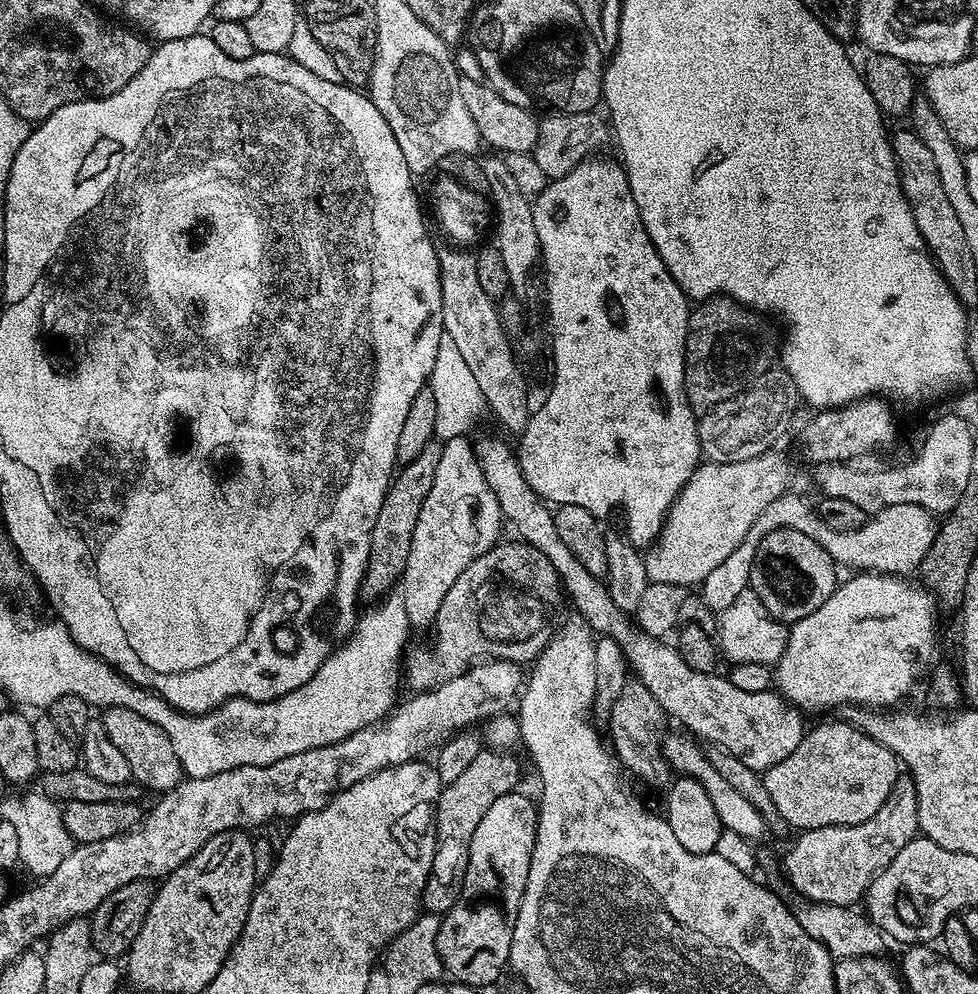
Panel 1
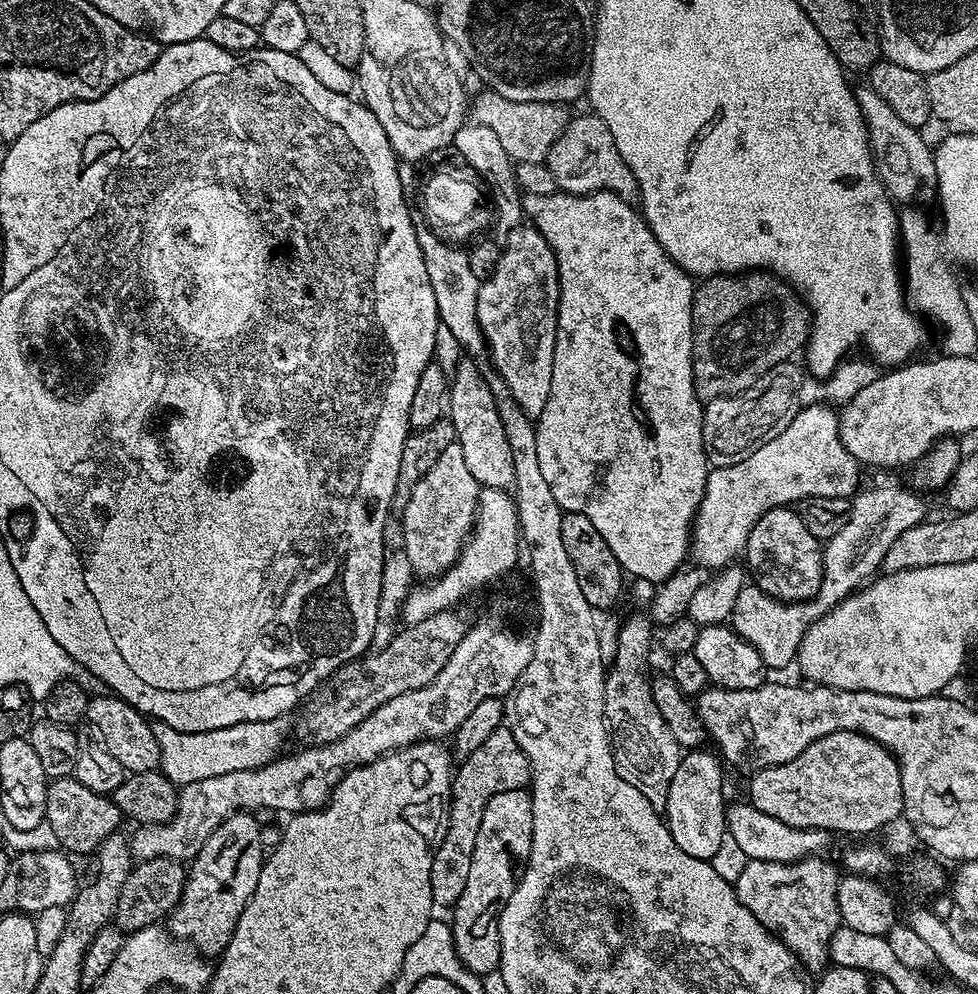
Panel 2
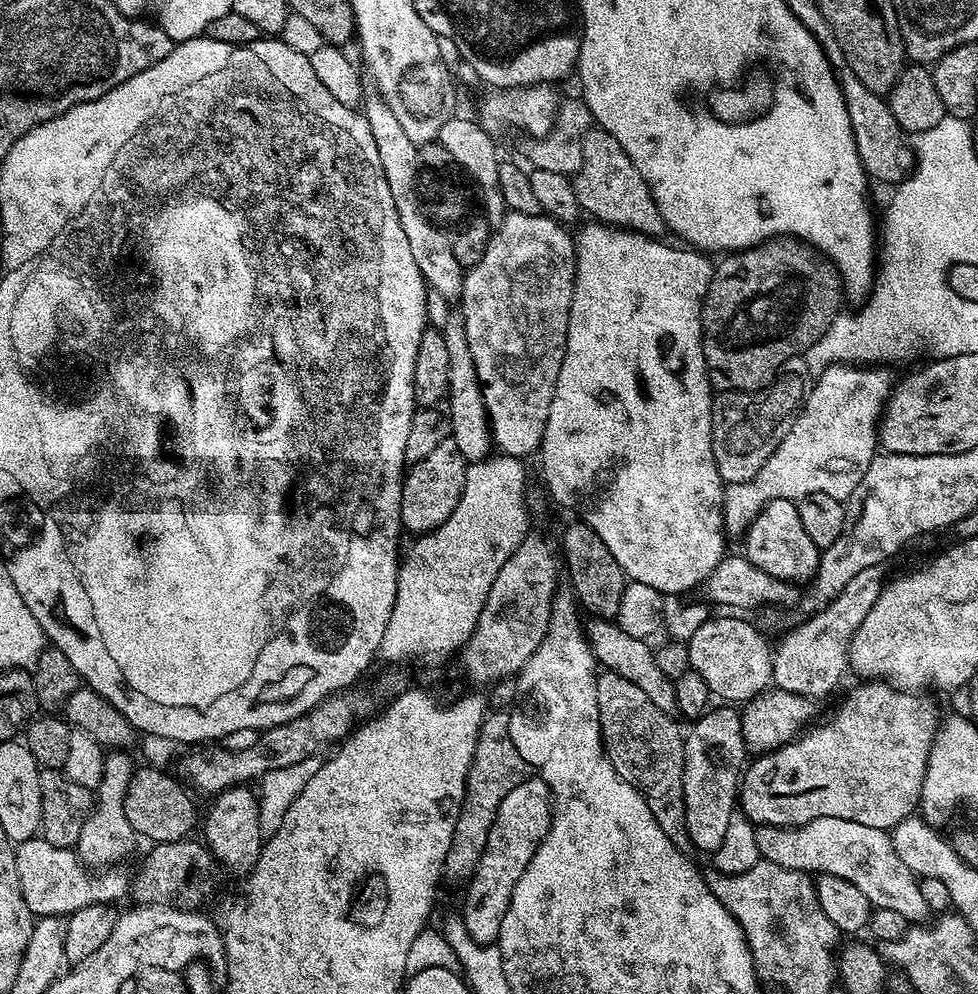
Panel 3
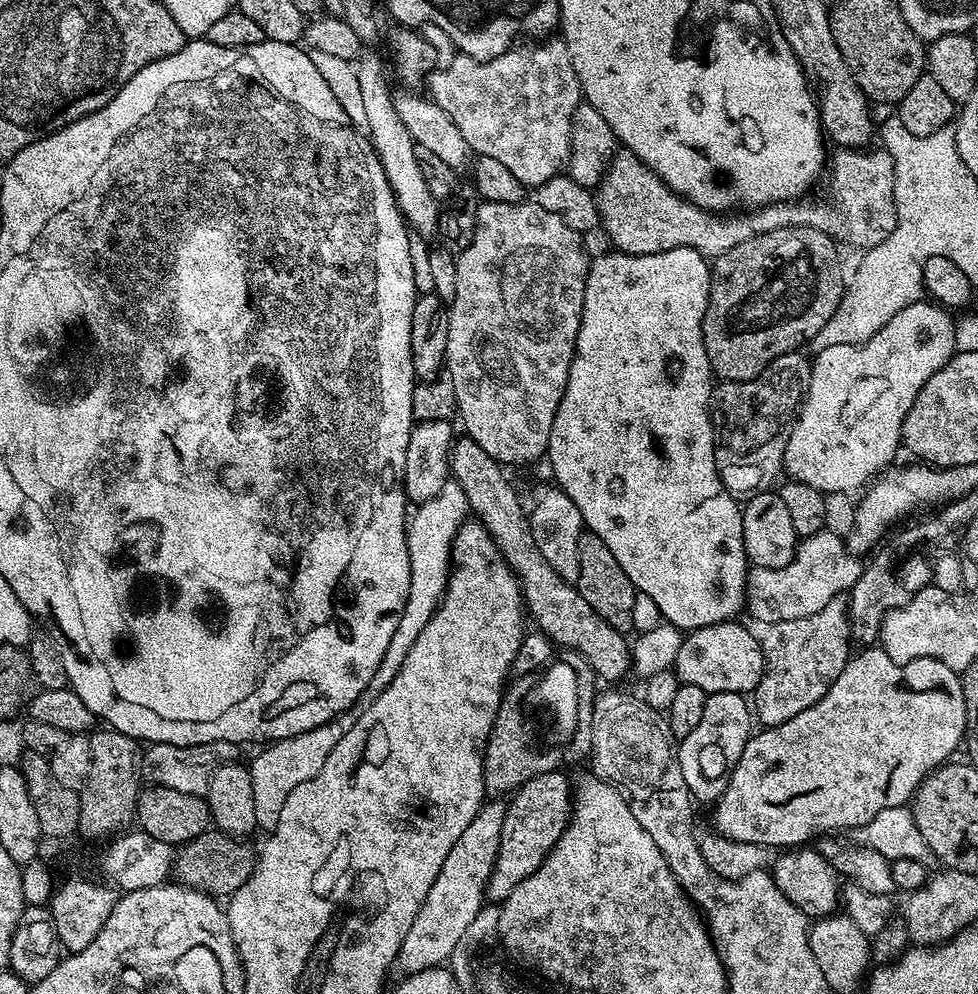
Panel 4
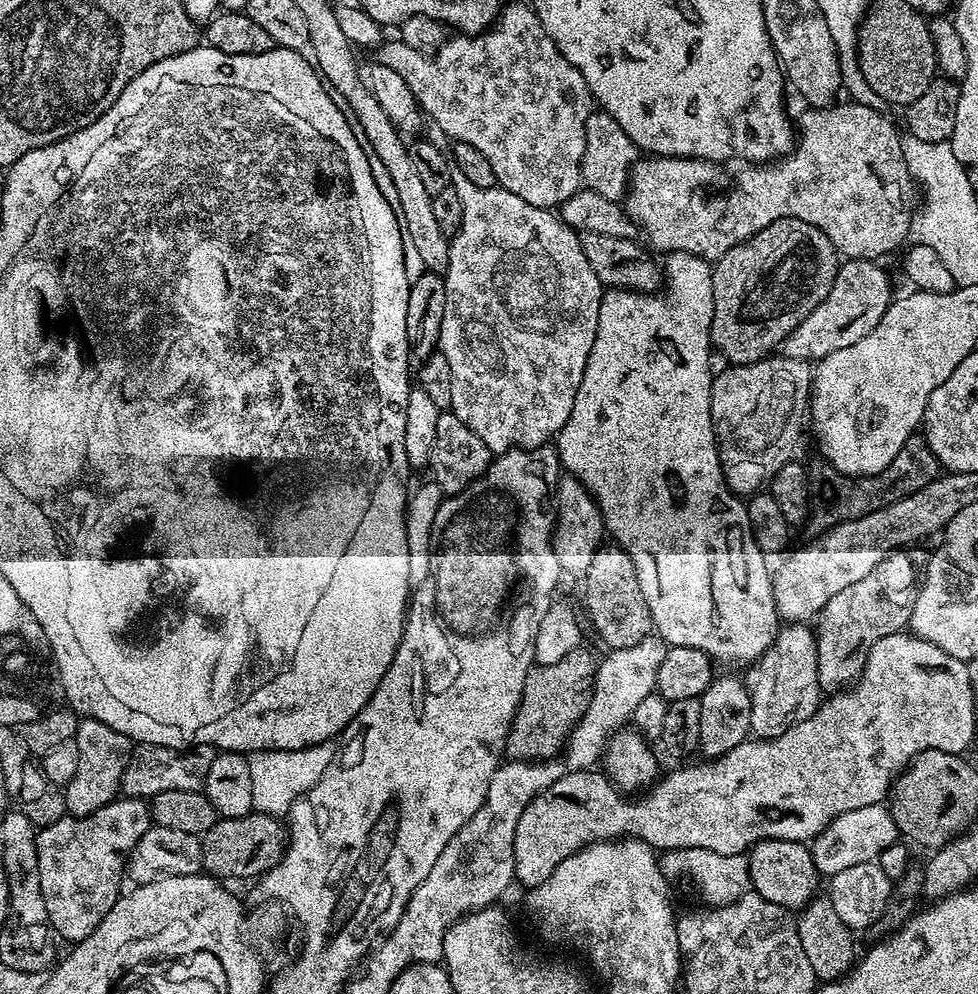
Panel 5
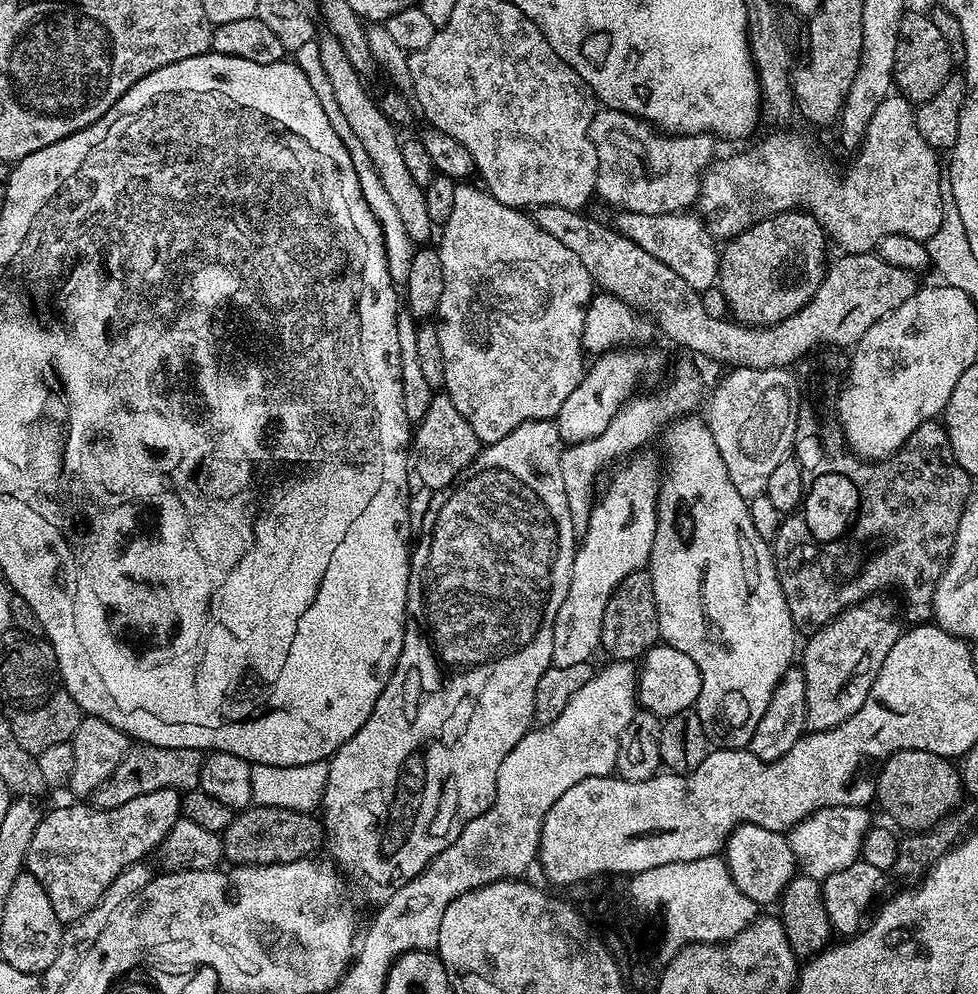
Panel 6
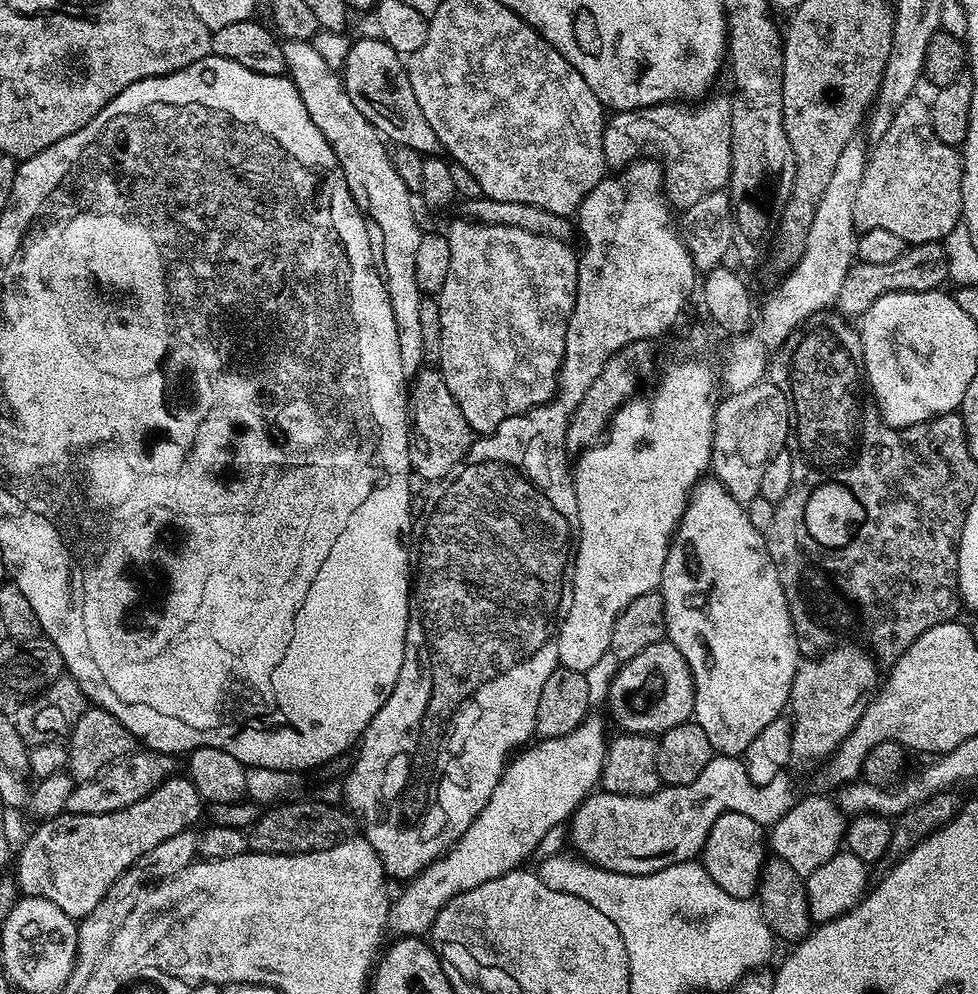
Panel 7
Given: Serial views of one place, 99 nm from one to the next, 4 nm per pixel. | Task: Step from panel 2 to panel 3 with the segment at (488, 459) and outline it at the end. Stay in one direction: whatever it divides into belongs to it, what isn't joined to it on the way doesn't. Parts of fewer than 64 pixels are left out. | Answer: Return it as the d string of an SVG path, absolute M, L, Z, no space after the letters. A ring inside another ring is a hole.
M452 308L446 324L442 328L446 350L450 353L450 382L446 397L446 411L451 418L451 439L466 461L476 463L487 459L492 452L492 431L489 426L488 411L482 398L481 384L478 382L474 358L471 357L469 342L466 339L466 322L463 309Z

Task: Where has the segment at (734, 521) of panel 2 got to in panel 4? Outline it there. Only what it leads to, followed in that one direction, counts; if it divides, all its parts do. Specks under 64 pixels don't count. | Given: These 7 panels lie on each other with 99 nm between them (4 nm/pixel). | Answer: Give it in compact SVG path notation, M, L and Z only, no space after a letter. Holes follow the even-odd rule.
M917 302L903 308L874 336L861 344L839 344L838 346L826 346L822 351L815 353L811 361L812 376L808 379L808 394L804 398L804 403L800 405L800 415L796 418L796 425L790 434L790 442L786 446L784 455L783 471L789 472L787 475L793 480L814 486L819 492L831 494L831 492L852 492L855 488L863 489L865 485L876 479L881 470L887 469L893 463L896 451L901 451L902 426L910 406L914 406L914 398L918 398L918 392L929 378L946 362L951 360L958 351L958 324L952 321L953 313L949 309L935 303Z

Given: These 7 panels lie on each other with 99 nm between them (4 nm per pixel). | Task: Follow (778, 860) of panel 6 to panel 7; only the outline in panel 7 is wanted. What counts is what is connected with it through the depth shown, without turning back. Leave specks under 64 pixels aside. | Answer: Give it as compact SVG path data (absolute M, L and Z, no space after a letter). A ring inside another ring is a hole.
M727 812L714 822L704 843L702 863L710 878L734 898L751 900L757 895L766 861L766 832L754 818Z

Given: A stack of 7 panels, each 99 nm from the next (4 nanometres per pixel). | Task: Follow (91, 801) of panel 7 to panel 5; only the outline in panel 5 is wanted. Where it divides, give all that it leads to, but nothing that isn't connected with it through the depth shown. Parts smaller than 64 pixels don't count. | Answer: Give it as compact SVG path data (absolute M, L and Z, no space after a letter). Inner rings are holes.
M136 744L132 757L120 779L120 791L128 798L151 798L158 794L166 794L166 790L201 791L206 782L206 774L210 774L210 766L214 762L217 749L211 744L193 744L182 748L158 746L157 744Z

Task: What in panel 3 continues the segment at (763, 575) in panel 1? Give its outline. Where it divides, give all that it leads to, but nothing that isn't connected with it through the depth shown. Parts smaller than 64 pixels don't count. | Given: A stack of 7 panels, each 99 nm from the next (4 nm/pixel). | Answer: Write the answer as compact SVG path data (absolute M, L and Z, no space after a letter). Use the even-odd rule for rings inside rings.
M794 500L766 502L766 506L762 506L762 510L744 533L742 543L743 555L747 556L751 564L758 566L758 570L789 582L811 581L816 575L816 567L819 566L822 555L821 549L810 542L810 534L806 534L806 529L802 527L802 518L798 518Z

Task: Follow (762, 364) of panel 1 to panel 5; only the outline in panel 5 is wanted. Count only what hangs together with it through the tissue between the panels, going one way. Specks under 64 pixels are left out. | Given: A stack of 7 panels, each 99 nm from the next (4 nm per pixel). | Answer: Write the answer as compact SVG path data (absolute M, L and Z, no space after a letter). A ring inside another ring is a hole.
M782 218L778 222L770 222L770 226L766 226L766 230L758 230L758 234L754 234L746 242L726 250L726 254L722 254L722 258L712 264L712 281L714 282L714 300L712 301L713 349L719 355L721 352L728 359L727 363L732 366L753 364L773 355L783 345L784 339L802 323L806 314L810 314L810 310L814 310L814 306L818 306L818 302L822 302L822 298L826 298L826 294L830 294L830 286L834 286L834 278L841 263L841 257L830 242L830 238L826 238L826 234L822 234L822 230L818 230L810 222L802 222L798 218Z

